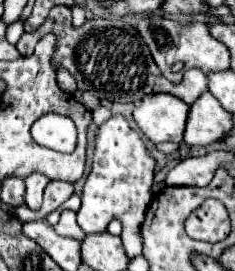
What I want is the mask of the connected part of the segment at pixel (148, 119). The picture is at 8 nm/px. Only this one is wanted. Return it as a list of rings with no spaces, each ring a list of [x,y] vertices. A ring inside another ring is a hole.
[[[149,94],[133,110],[133,120],[141,132],[153,142],[181,142],[189,104],[173,98],[171,94]]]

